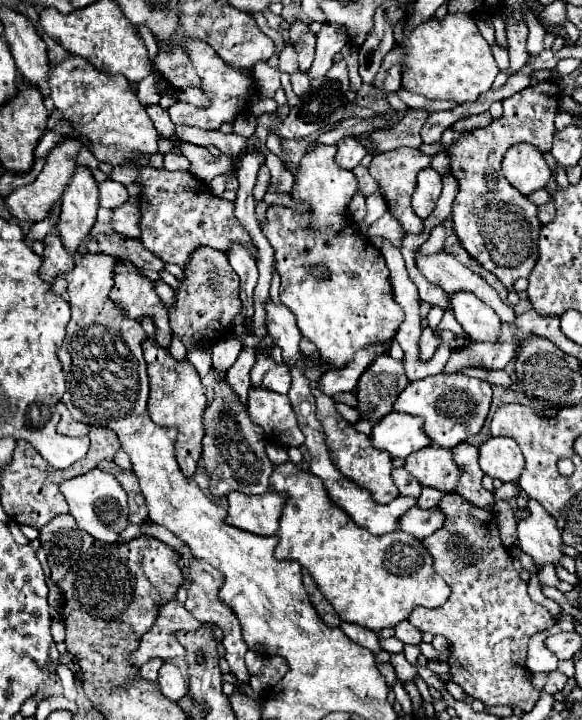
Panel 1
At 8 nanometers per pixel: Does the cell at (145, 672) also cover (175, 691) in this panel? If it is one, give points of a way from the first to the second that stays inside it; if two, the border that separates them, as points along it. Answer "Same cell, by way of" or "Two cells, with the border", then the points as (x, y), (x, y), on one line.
Two cells, with the border (157, 682), (160, 667), (165, 663), (165, 660)

